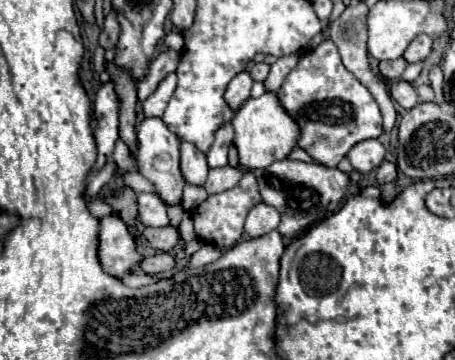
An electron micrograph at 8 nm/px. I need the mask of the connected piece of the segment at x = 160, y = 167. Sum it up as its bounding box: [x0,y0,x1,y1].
[136,118,184,204]

